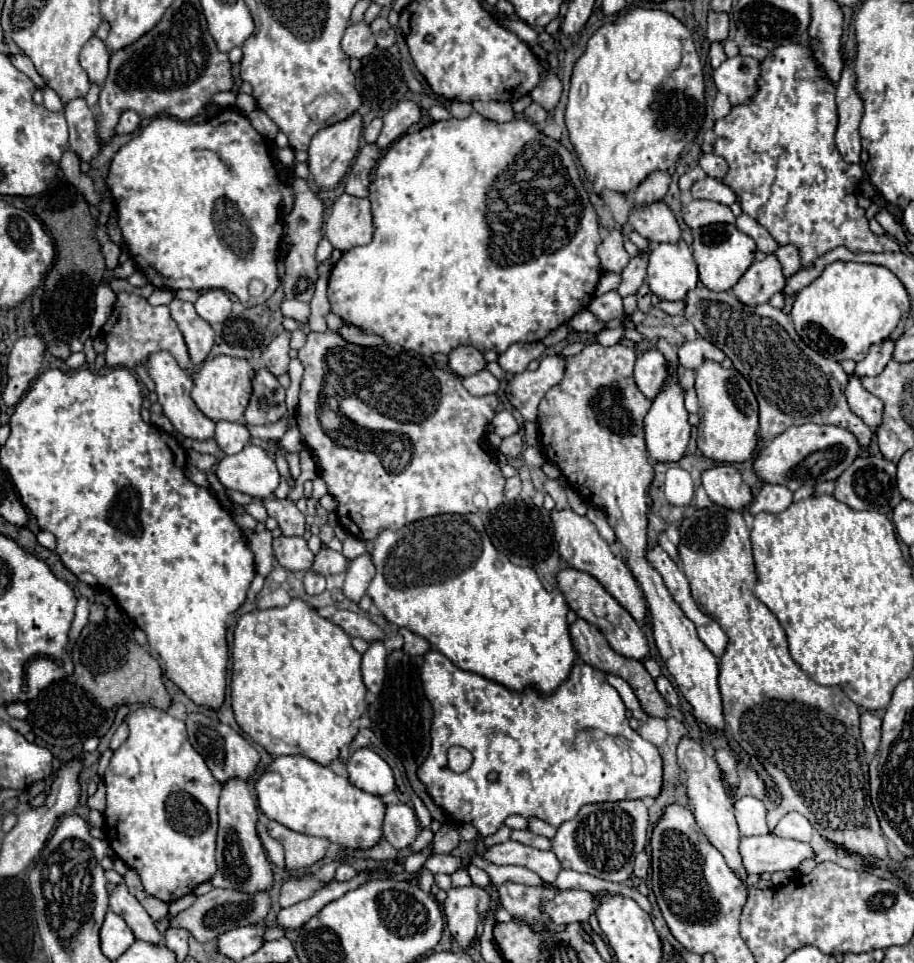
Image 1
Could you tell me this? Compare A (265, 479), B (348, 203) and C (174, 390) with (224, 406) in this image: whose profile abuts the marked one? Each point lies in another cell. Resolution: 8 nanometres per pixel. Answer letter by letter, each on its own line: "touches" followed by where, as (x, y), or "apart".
A: apart
B: apart
C: touches (196, 404)

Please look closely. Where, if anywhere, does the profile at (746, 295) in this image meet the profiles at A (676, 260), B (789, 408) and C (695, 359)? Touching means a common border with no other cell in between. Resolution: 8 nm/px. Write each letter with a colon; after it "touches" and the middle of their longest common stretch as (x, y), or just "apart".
A: apart
B: touches (744, 302)
C: apart

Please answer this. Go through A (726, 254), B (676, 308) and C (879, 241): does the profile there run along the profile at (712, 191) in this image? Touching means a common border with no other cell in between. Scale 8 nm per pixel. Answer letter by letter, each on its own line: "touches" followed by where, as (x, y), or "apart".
A: apart
B: apart
C: touches (729, 187)

